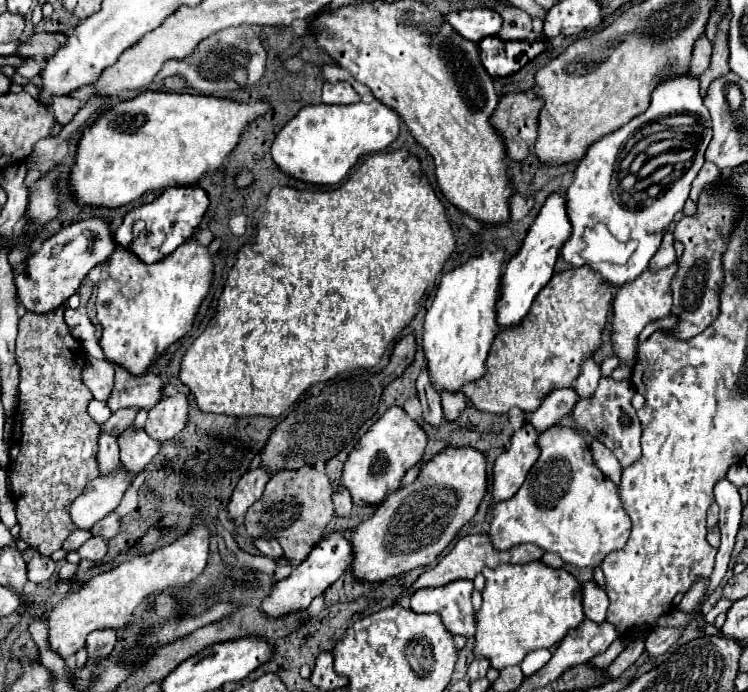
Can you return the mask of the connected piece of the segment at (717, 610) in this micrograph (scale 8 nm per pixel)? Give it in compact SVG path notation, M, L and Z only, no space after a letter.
M720 599L720 601L714 605L714 609L712 609L710 613L704 615L704 619L706 619L708 623L714 623L714 619L716 619L720 613L726 613L730 607L732 607L732 601L728 601L728 599Z

